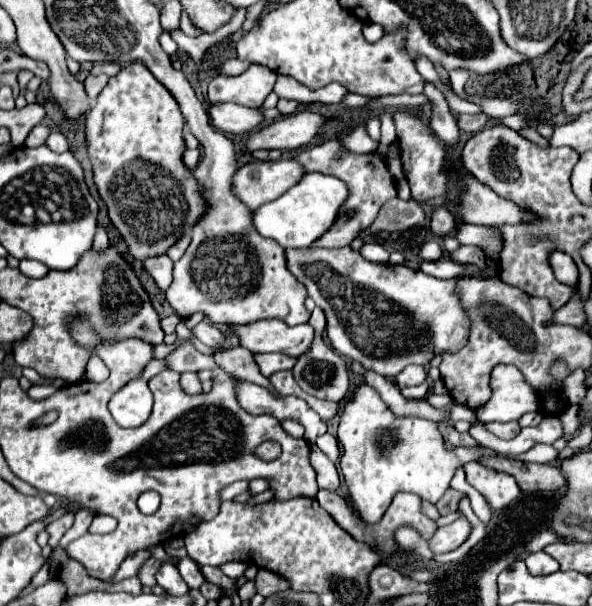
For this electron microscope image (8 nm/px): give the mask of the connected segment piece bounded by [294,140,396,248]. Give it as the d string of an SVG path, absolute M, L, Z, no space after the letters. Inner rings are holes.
M330 140L320 146L314 146L310 150L298 152L294 156L294 160L304 168L304 172L330 174L330 176L336 176L338 180L344 180L344 184L348 184L348 200L342 204L336 224L332 224L332 228L324 236L320 236L320 240L316 240L316 244L312 244L312 248L348 246L358 236L360 230L368 228L376 220L382 204L396 196L396 184L386 168L386 158L376 152L364 154L364 156L354 154L354 152L348 152L340 142Z

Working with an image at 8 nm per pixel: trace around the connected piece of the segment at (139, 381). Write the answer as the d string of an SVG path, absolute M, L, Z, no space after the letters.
M150 360L140 372L140 376L130 380L110 398L110 414L122 428L134 428L146 422L152 412L152 394L148 390L148 380L162 370L162 360Z

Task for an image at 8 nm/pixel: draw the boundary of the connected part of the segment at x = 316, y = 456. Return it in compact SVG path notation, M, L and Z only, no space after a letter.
M314 444L310 446L310 450L312 450L310 452L310 464L314 466L314 470L318 474L318 488L336 492L340 488L340 476L338 476L336 466Z

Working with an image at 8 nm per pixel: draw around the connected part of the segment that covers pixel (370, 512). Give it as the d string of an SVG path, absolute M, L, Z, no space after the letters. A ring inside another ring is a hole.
M360 384L346 402L338 424L338 442L342 444L340 470L344 474L348 494L358 516L366 524L380 522L398 492L412 492L436 504L448 490L458 464L466 464L482 452L496 456L486 448L476 452L454 448L454 452L446 452L436 422L416 416L396 416L368 384Z

